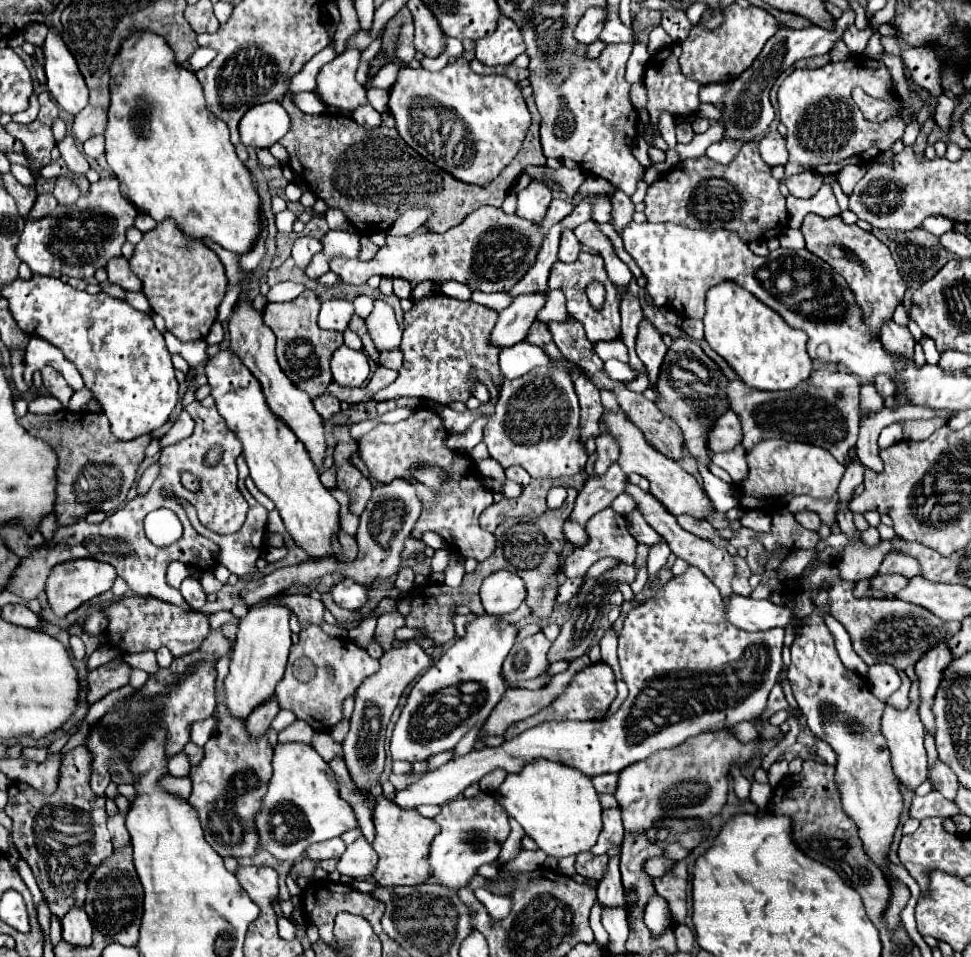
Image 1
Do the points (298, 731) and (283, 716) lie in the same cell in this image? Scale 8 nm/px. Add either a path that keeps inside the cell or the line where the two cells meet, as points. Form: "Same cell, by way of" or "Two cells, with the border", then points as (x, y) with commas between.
Two cells, with the border (279, 733), (281, 730), (287, 728), (287, 726), (293, 724), (293, 722), (295, 722), (296, 719)

